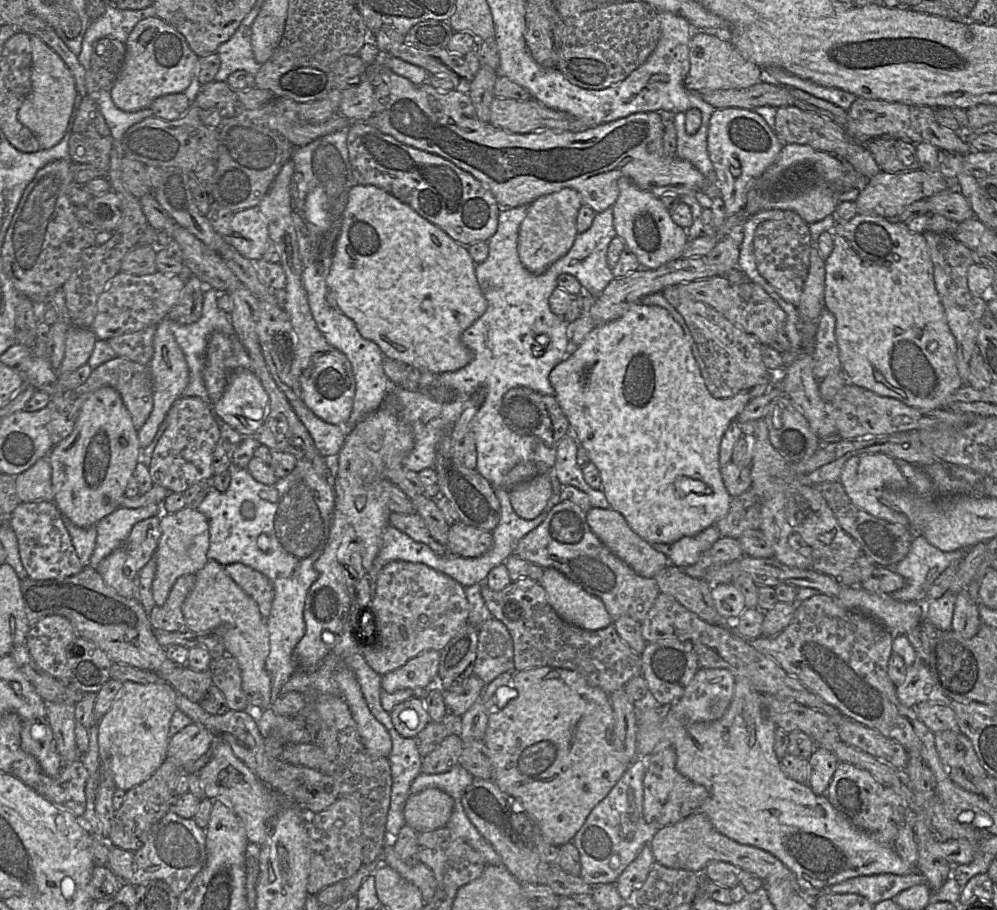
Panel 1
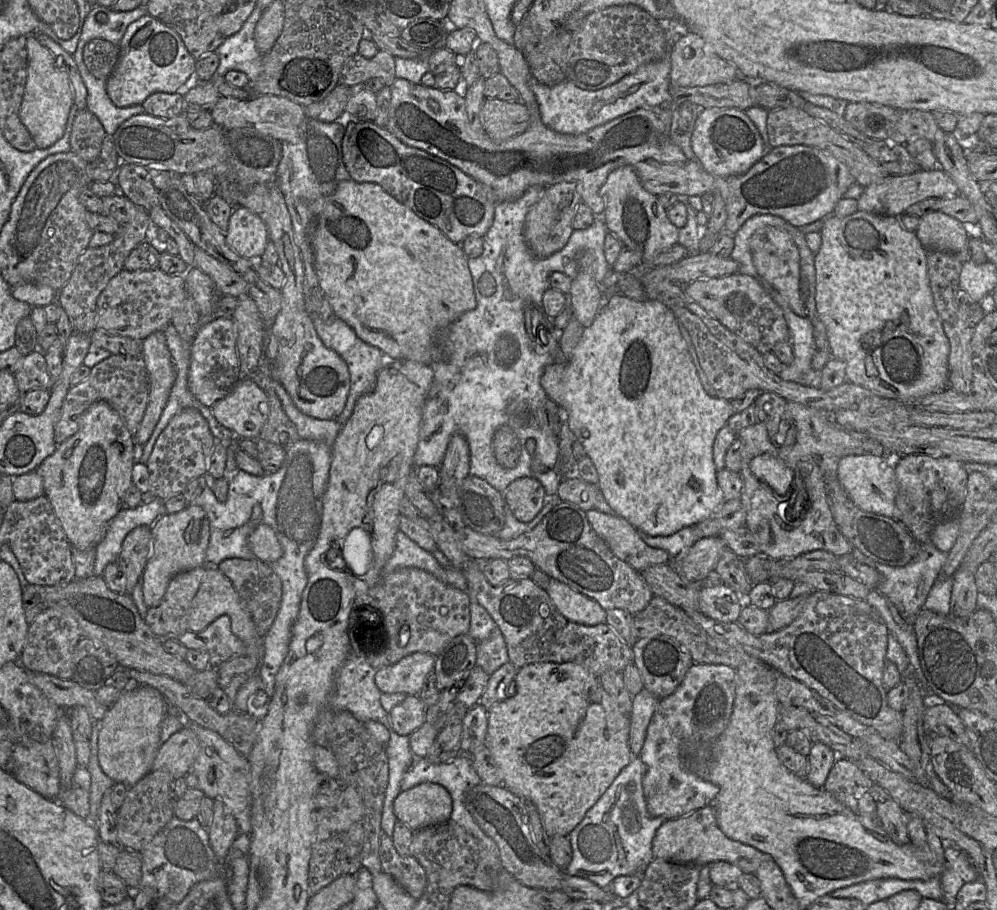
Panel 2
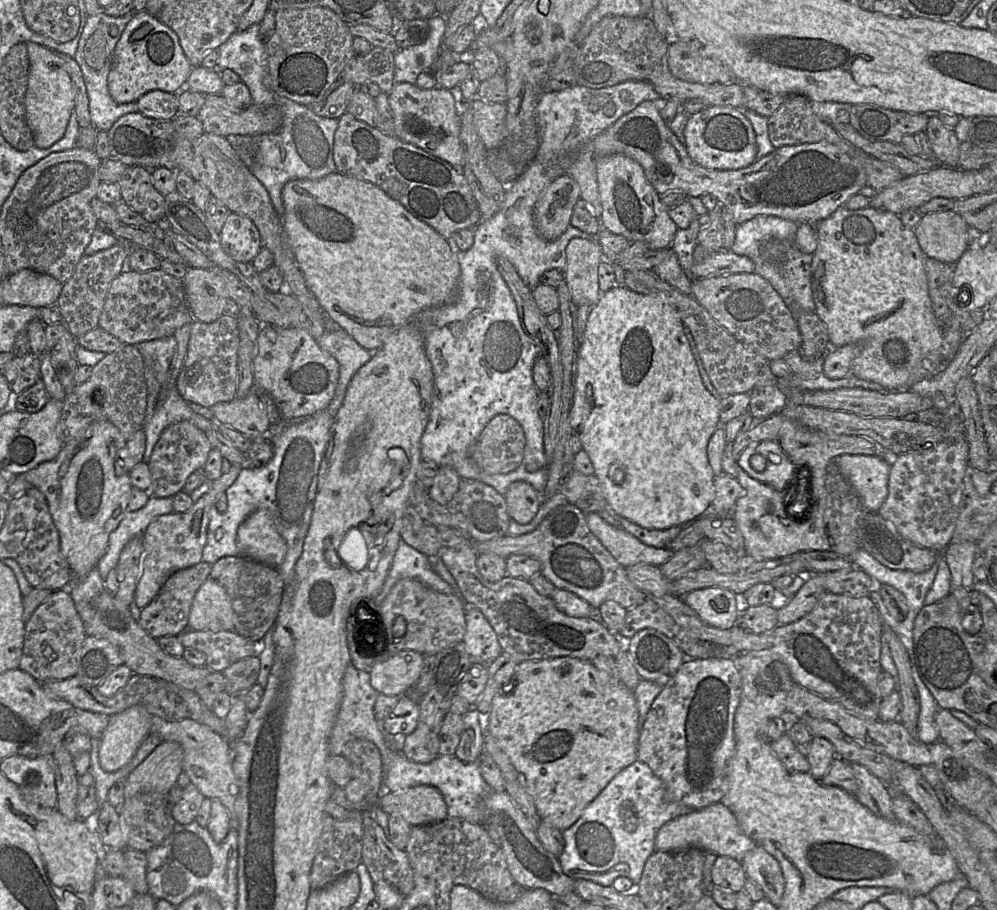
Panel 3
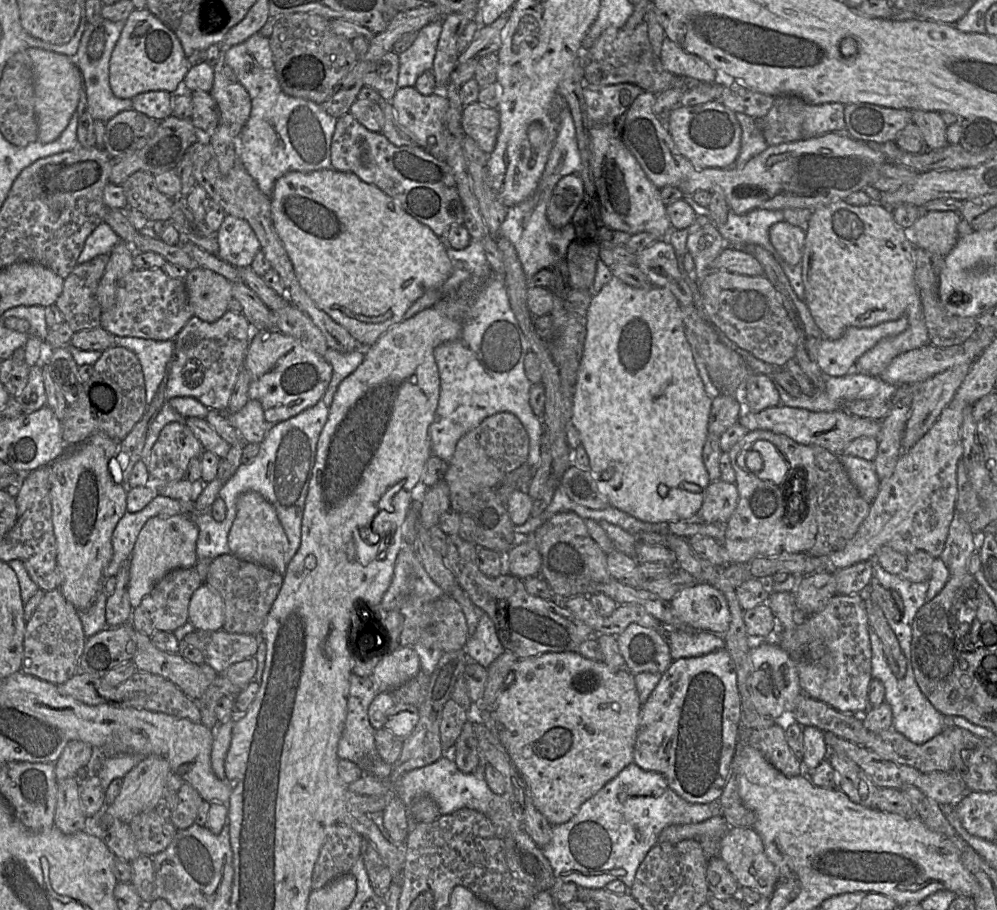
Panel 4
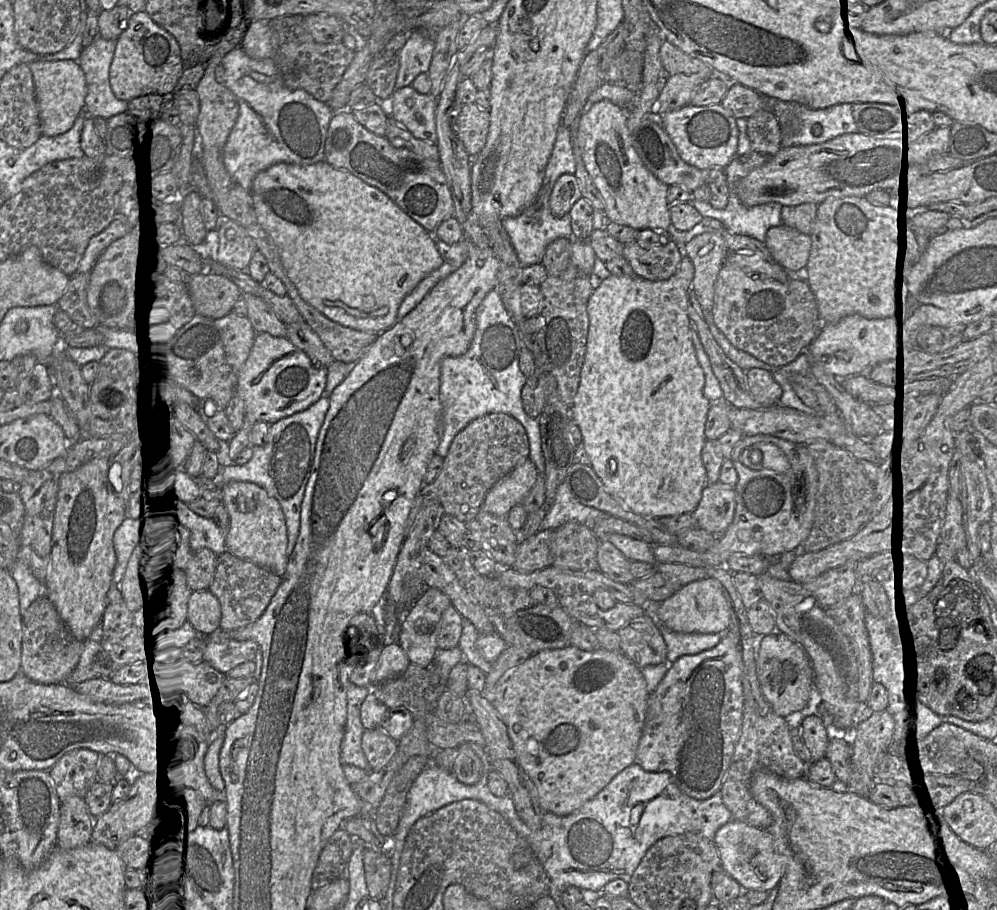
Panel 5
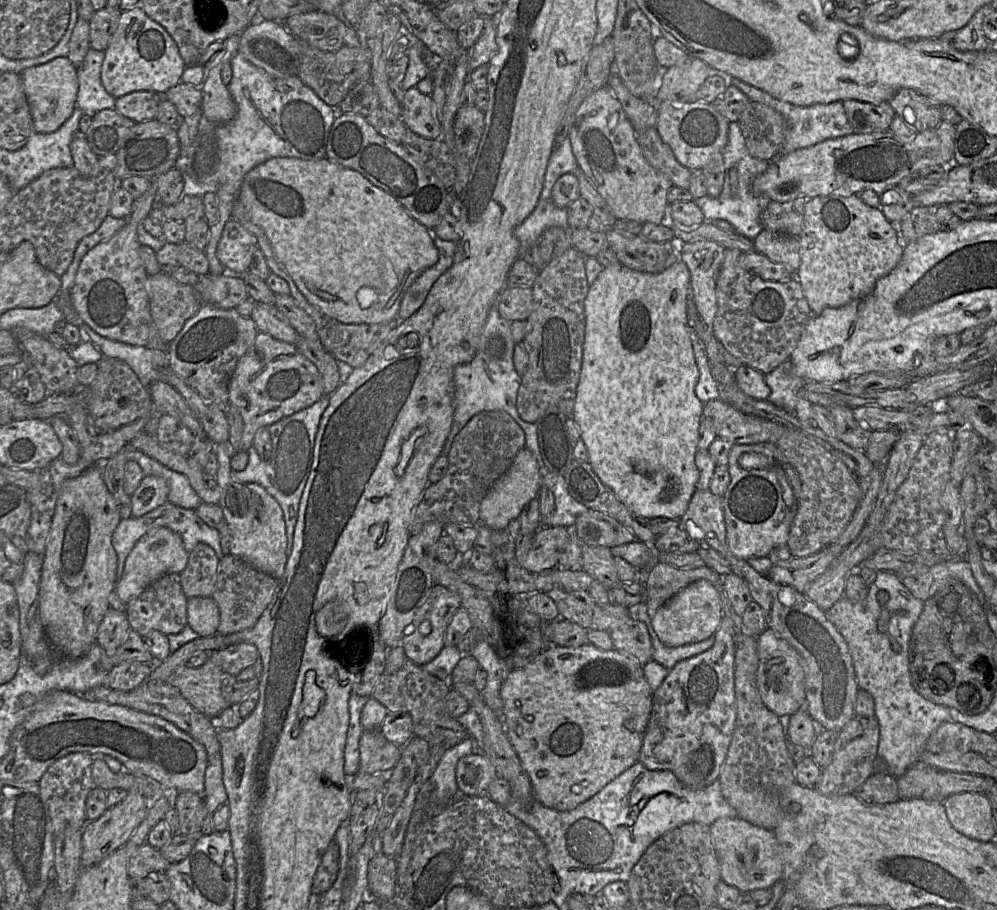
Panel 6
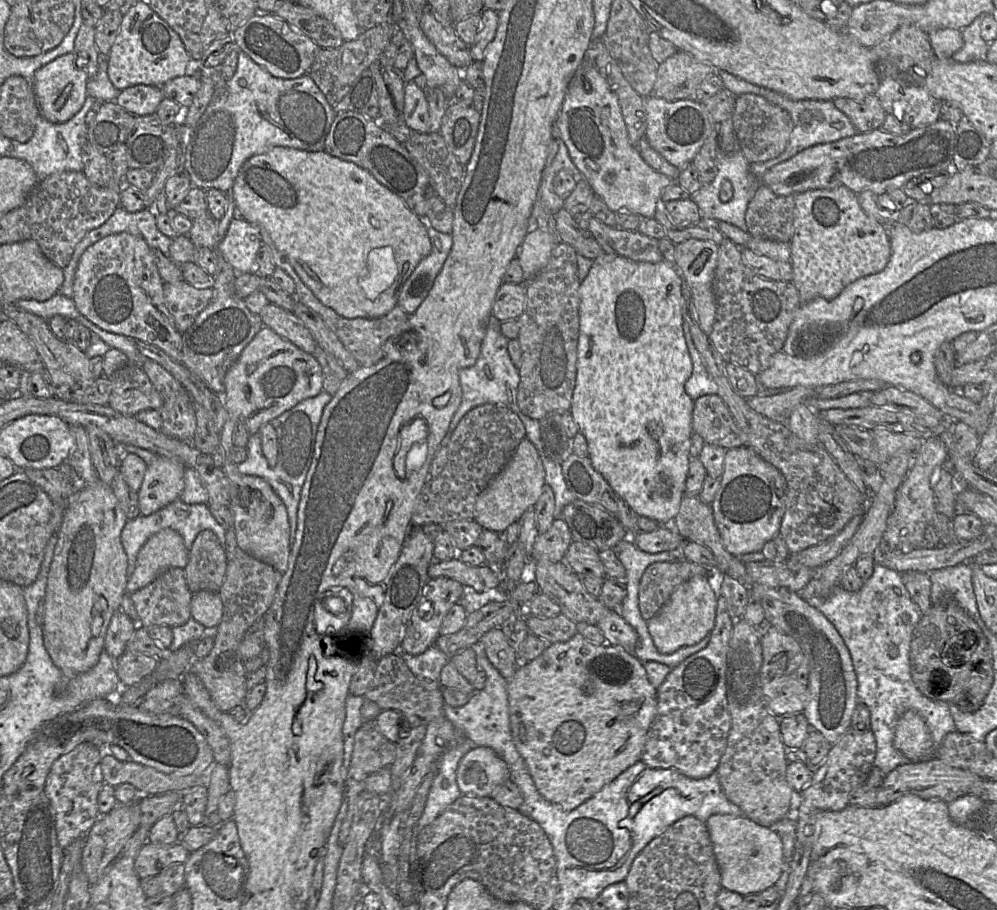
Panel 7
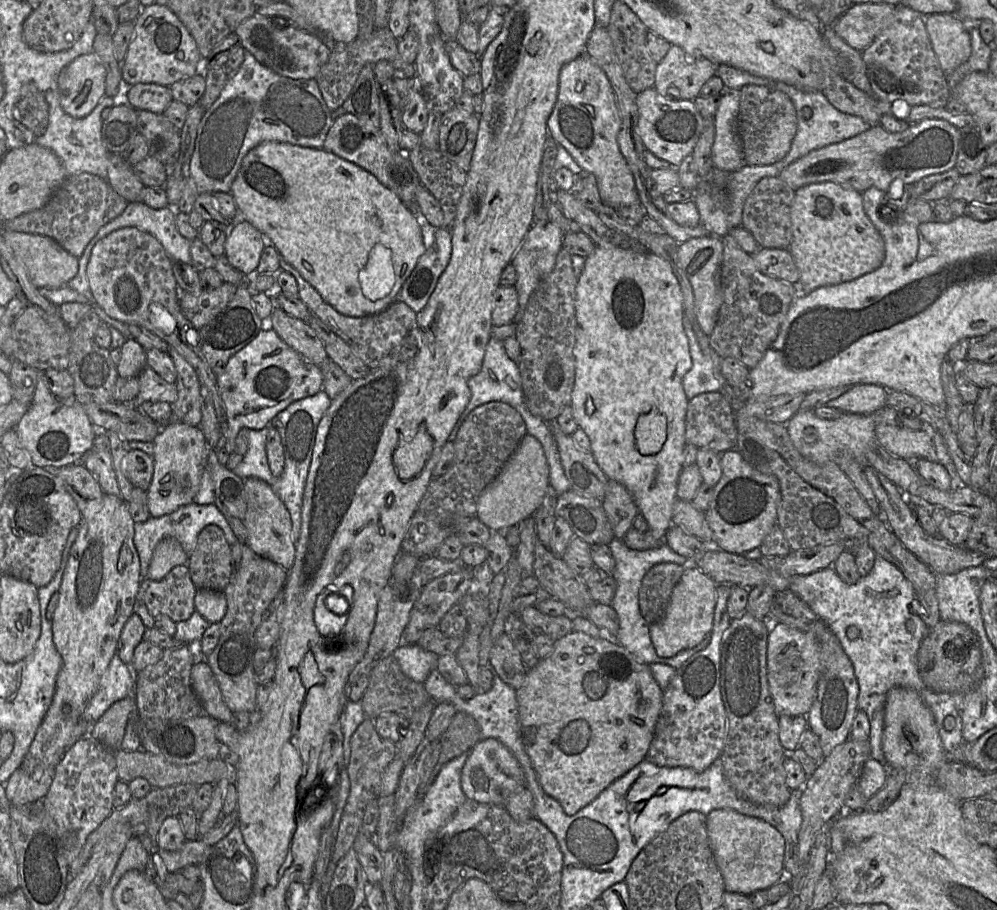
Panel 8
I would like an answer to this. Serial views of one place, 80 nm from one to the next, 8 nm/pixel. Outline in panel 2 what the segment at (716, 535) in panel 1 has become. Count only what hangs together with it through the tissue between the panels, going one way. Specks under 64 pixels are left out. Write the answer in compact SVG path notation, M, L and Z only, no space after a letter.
M697 525L685 527L670 536L650 536L642 531L638 532L647 545L667 551L672 558L704 538Z

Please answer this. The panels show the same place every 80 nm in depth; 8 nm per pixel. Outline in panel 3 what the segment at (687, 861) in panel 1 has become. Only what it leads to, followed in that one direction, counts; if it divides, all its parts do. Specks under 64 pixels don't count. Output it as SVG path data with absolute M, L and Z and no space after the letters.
M721 803L690 813L665 823L657 832L655 850L663 852L679 851L687 848L699 848L716 856L726 856L741 861L745 854L757 844L741 831L733 813Z

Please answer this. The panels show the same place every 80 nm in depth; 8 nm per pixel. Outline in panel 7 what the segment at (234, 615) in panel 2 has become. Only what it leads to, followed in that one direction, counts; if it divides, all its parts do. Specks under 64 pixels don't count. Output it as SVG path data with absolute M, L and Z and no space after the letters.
M198 591L191 599L191 617L207 631L218 628L223 616L223 603L218 592Z

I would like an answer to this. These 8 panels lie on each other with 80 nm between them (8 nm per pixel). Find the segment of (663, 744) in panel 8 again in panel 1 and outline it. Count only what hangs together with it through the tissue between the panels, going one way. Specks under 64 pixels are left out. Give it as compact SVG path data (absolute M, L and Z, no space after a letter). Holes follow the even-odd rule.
M700 668L686 687L683 696L670 707L675 713L690 722L712 722L726 713L736 684L735 676L726 669ZM658 746L647 758L647 770L643 781L643 813L645 820L656 827L677 823L697 813L709 797L704 786L690 781L677 771L676 760L676 751L672 746Z

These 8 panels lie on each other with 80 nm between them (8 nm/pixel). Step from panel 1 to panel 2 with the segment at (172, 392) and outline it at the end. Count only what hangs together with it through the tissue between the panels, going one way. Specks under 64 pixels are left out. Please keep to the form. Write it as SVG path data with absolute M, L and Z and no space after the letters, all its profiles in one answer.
M163 330L152 333L142 343L142 357L149 373L150 392L144 417L134 438L136 443L144 445L160 419L176 373Z

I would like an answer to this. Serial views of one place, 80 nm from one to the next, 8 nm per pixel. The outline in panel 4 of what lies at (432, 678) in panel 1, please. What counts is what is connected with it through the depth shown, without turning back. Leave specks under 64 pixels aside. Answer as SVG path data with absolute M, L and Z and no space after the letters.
M399 647L385 654L370 678L377 692L390 692L420 671L420 659L412 647Z

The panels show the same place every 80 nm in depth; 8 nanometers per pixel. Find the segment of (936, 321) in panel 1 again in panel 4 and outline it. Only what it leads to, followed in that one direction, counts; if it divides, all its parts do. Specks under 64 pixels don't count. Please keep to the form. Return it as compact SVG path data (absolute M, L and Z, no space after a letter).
M839 200L813 210L806 231L802 279L805 289L804 301L824 338L839 339L849 327L872 327L895 321L903 315L908 319L908 326L903 332L881 339L860 356L852 372L879 377L897 356L930 344L921 297L915 282L914 251L915 246L909 231L897 225L891 210L880 203L853 206Z

